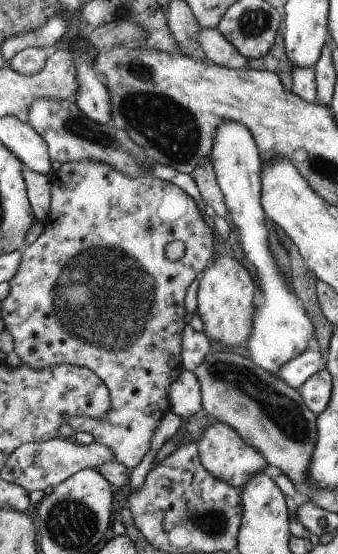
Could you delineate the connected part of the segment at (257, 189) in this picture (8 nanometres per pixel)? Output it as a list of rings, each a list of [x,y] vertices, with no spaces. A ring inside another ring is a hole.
[[[226,120],[226,123],[221,124],[217,128],[217,136],[214,139],[211,157],[213,158],[218,186],[220,186],[222,194],[224,194],[224,202],[228,210],[227,219],[230,224],[233,223],[236,226],[232,231],[236,230],[236,238],[238,238],[238,244],[242,248],[242,254],[252,264],[251,272],[256,272],[253,280],[258,280],[257,296],[255,298],[257,300],[257,316],[254,319],[254,332],[250,334],[250,340],[246,340],[245,349],[248,350],[250,360],[256,366],[260,366],[262,370],[266,370],[272,376],[279,376],[278,372],[280,372],[280,368],[288,360],[292,360],[294,356],[298,356],[298,354],[302,354],[306,349],[316,346],[314,338],[316,329],[304,305],[301,303],[302,297],[299,297],[298,294],[294,294],[290,290],[288,280],[280,272],[280,266],[278,266],[272,250],[270,250],[270,242],[268,242],[270,224],[267,216],[265,216],[264,204],[262,204],[262,194],[264,194],[261,188],[262,160],[254,134],[250,132],[250,128],[246,128],[246,124],[238,124],[236,120]]]

